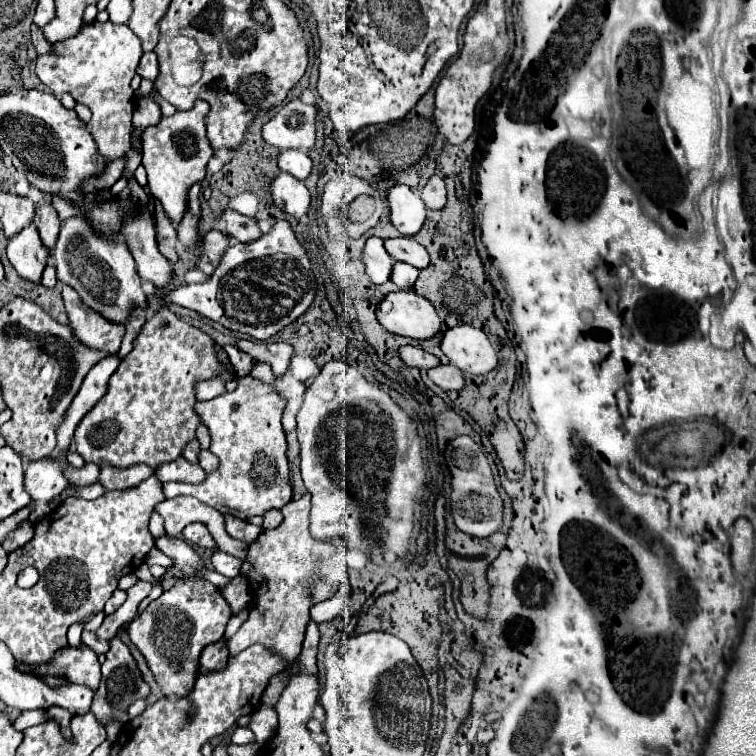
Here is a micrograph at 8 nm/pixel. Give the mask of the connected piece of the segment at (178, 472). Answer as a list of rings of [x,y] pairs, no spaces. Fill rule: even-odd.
[[[177,458],[175,462],[169,462],[169,464],[161,464],[157,470],[155,470],[155,476],[159,480],[175,480],[175,482],[189,482],[189,484],[195,484],[195,482],[201,482],[205,478],[205,470],[199,466],[199,464],[193,464],[185,458]]]

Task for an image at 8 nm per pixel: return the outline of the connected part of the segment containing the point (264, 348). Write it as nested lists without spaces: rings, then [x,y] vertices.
[[[237,340],[235,344],[241,352],[267,362],[277,376],[285,374],[289,368],[289,360],[293,356],[293,348],[287,342],[253,342],[253,340]]]

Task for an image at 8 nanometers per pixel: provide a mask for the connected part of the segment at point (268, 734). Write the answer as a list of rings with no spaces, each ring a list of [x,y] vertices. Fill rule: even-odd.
[[[261,706],[251,715],[251,720],[249,720],[247,726],[257,736],[257,742],[265,744],[267,740],[271,740],[277,734],[277,712],[275,712],[275,708]]]

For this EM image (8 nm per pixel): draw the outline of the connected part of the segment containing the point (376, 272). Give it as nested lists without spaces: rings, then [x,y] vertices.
[[[369,238],[363,250],[363,264],[365,264],[365,274],[369,276],[369,280],[379,286],[389,280],[395,260],[387,254],[381,238]]]

